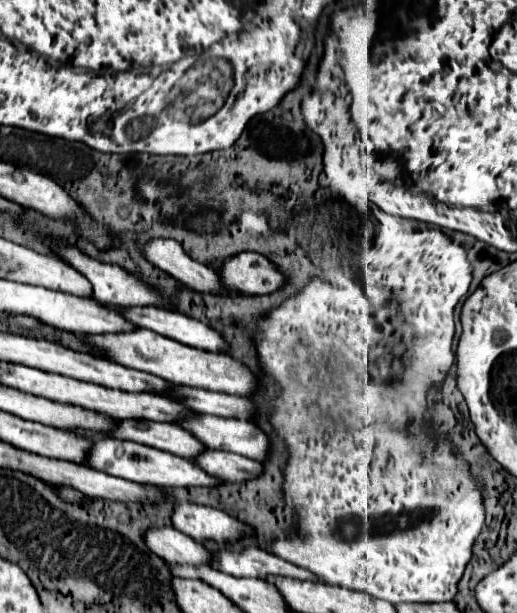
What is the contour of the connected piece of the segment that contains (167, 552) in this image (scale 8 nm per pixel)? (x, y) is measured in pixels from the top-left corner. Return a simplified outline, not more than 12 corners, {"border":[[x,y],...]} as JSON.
{"border":[[150,528],[146,546],[168,562],[208,564],[210,552],[176,528]]}

